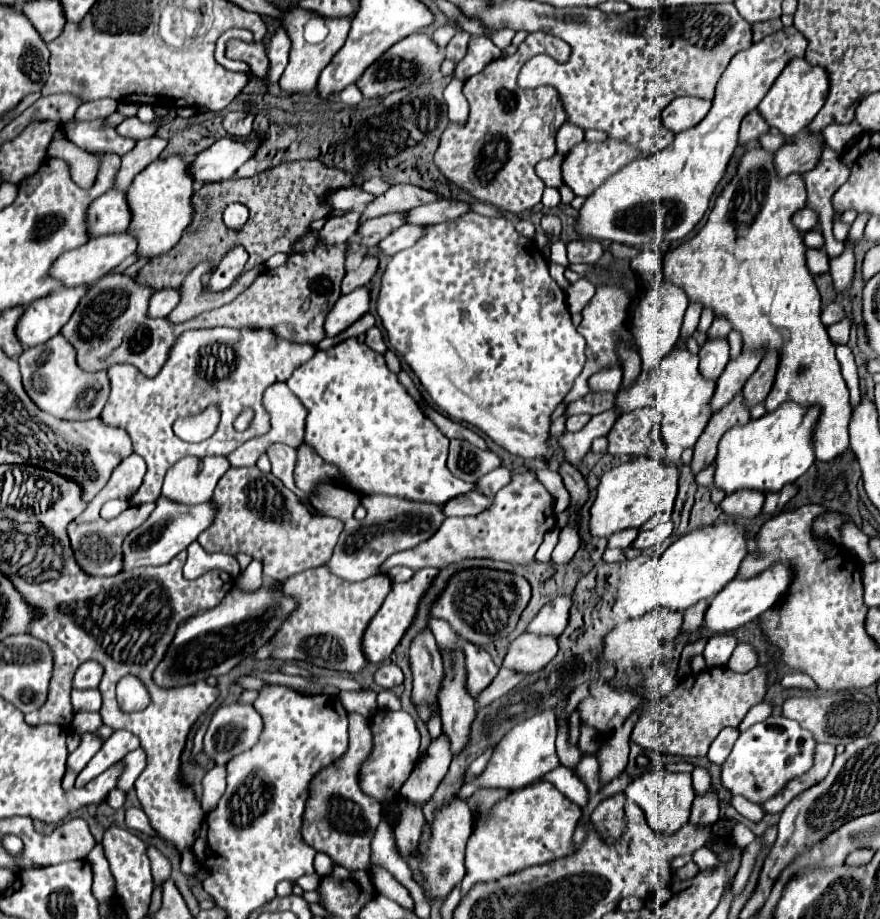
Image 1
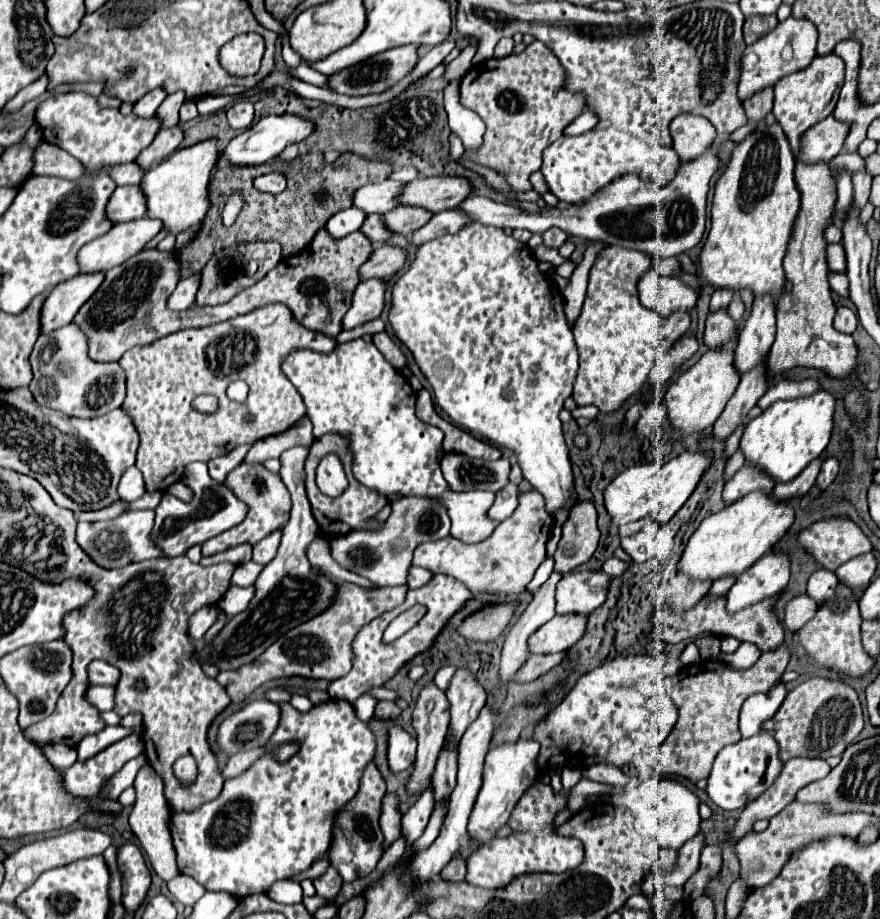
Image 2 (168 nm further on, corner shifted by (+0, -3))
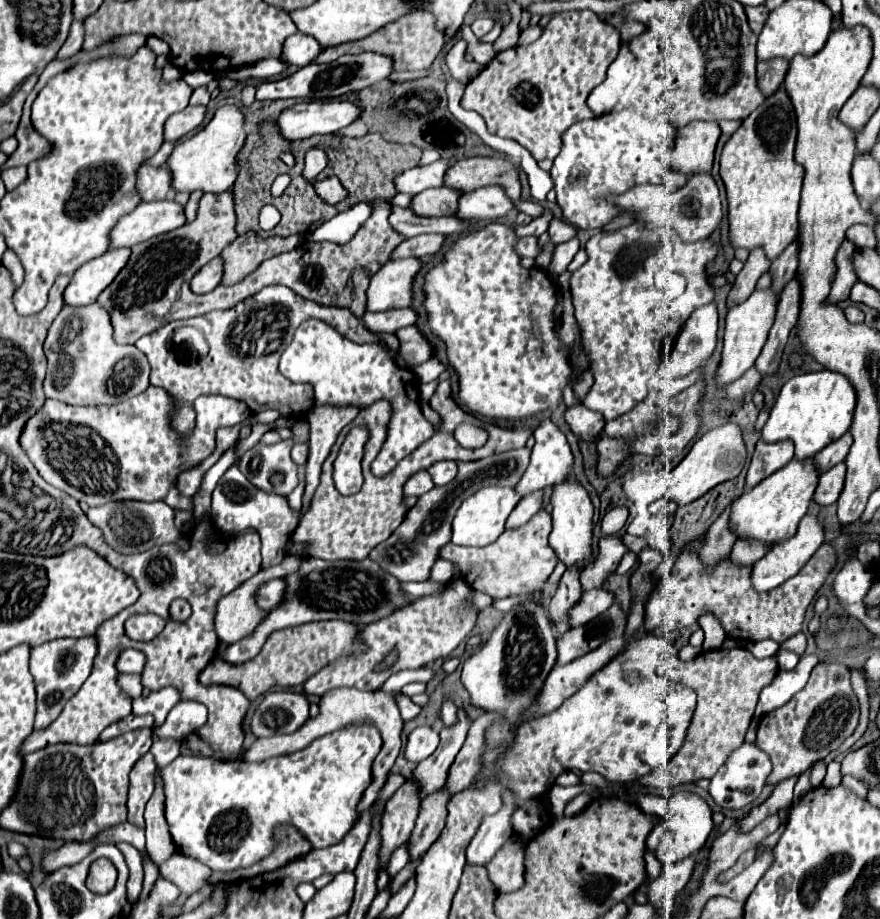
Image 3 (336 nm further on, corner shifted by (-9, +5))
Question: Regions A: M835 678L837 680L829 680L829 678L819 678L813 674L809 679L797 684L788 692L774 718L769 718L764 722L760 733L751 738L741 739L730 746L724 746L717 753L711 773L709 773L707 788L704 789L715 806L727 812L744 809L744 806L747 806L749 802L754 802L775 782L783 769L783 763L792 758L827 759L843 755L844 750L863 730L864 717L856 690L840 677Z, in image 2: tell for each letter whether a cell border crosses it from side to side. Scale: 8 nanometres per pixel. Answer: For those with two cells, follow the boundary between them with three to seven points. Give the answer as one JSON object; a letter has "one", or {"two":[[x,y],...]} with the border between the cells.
{"A":{"two":[[761,730],[769,730],[772,733],[778,745],[778,756],[784,762]]}}

